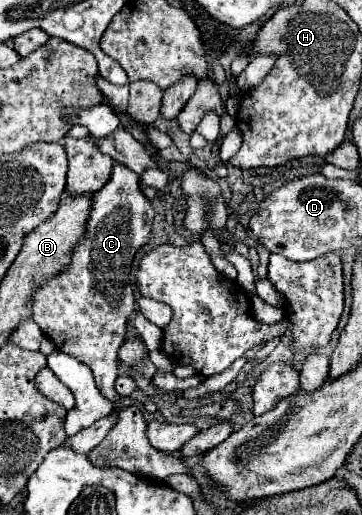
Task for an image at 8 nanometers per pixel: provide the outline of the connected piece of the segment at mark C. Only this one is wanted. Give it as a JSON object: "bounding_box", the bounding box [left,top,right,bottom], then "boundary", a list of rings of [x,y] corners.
{"bounding_box":[32,163,154,403],"boundary":[[[114,163],[108,185],[104,185],[100,193],[92,195],[92,211],[86,223],[86,235],[70,249],[72,263],[52,279],[42,281],[40,289],[32,295],[32,319],[40,325],[42,333],[56,345],[56,351],[62,351],[88,365],[94,373],[100,393],[104,393],[112,403],[120,399],[114,389],[114,381],[118,377],[118,351],[126,339],[128,317],[134,311],[134,291],[130,285],[132,259],[150,241],[152,219],[154,209],[140,191],[138,175],[122,163]]]}

